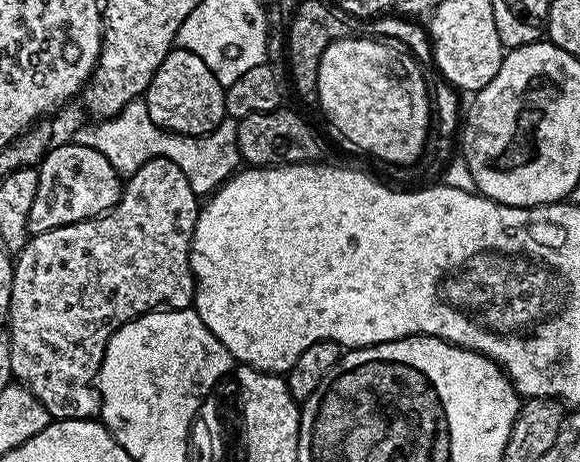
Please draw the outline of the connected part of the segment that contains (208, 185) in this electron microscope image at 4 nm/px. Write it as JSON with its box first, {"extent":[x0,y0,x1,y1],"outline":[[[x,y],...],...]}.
{"extent":[73,98,241,196],"outline":[[[140,98],[126,104],[118,115],[92,124],[95,125],[76,132],[73,136],[74,143],[87,145],[105,155],[121,174],[136,172],[153,157],[165,157],[180,167],[185,178],[189,179],[190,188],[198,196],[210,195],[238,169],[241,162],[236,142],[238,121],[228,116],[207,135],[177,135],[156,126],[149,118],[146,101]]]}

